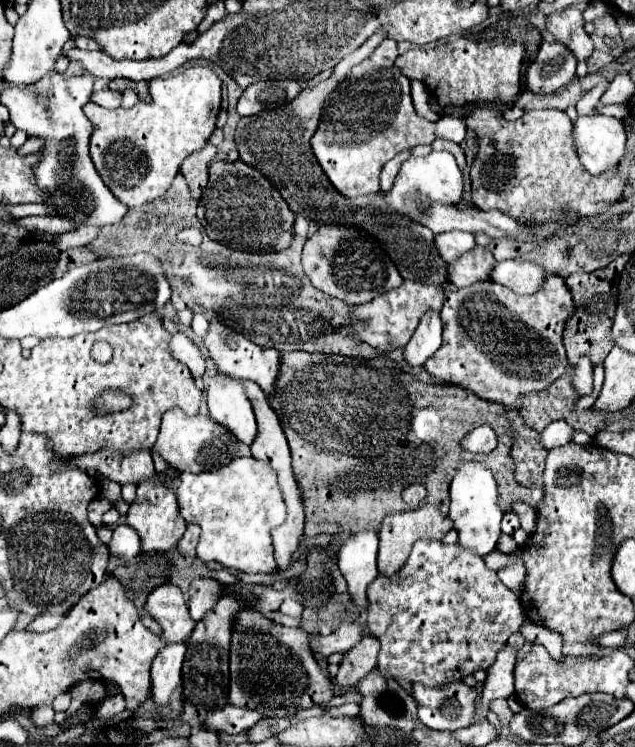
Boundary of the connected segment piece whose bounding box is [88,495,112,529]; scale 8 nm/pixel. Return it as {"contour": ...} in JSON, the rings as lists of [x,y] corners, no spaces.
{"contour":[[[98,497],[96,501],[92,501],[90,505],[88,505],[88,517],[90,517],[90,523],[96,527],[96,529],[100,529],[104,523],[102,523],[102,515],[106,513],[106,511],[110,511],[112,509],[112,503],[106,499],[106,497]]]}

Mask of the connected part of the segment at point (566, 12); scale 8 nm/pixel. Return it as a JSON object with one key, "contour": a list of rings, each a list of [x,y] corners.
{"contour":[[[566,7],[562,11],[554,11],[546,17],[546,23],[554,39],[564,43],[576,55],[578,61],[584,61],[590,57],[594,43],[590,35],[584,31],[584,19],[580,9]]]}

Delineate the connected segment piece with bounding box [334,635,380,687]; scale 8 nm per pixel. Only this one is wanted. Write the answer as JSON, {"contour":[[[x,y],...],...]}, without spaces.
{"contour":[[[364,635],[364,639],[350,653],[344,653],[340,671],[334,677],[334,681],[342,687],[354,687],[368,671],[376,667],[378,651],[380,651],[380,641],[372,635]]]}

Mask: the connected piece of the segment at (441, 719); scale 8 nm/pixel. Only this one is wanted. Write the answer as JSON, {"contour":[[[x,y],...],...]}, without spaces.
{"contour":[[[462,681],[444,683],[444,687],[424,687],[412,683],[412,697],[418,703],[418,719],[428,729],[456,731],[470,725],[478,693]]]}

